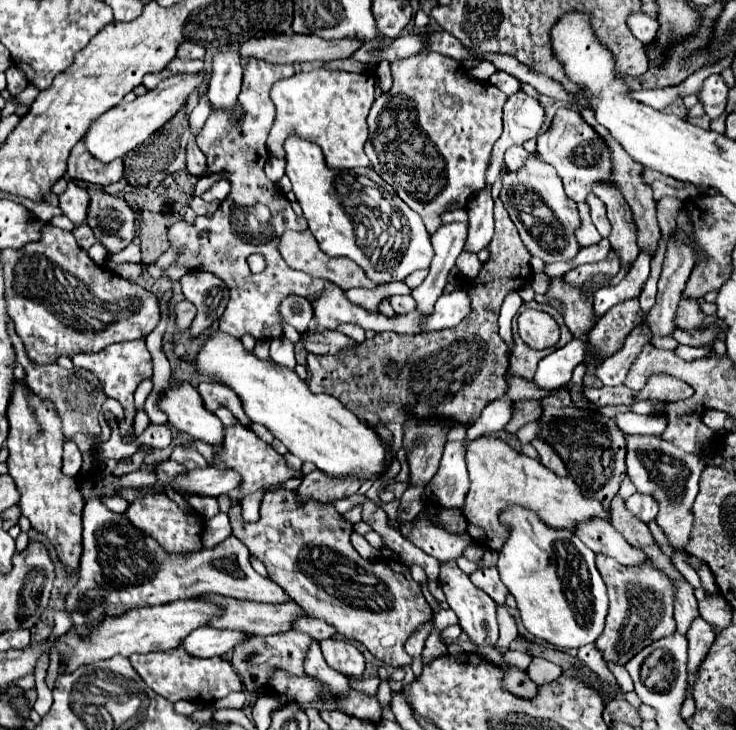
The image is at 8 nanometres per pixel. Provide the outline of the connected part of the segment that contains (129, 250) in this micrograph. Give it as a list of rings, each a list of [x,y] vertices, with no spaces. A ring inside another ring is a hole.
[[[136,240],[130,242],[124,250],[110,254],[110,258],[106,258],[106,264],[110,270],[114,270],[118,264],[124,264],[124,262],[140,262],[140,246]]]

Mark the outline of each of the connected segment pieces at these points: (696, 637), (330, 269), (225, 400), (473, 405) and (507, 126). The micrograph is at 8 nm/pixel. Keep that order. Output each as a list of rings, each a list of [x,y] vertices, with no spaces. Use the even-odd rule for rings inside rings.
[[[700,616],[692,622],[688,634],[688,686],[692,686],[698,678],[698,668],[706,658],[712,642],[714,642],[714,628],[712,624],[704,622]]]
[[[294,230],[284,232],[282,238],[280,238],[278,248],[280,248],[282,258],[288,262],[288,266],[292,266],[296,270],[302,270],[302,272],[306,272],[310,276],[318,276],[318,278],[330,280],[336,286],[340,286],[342,290],[348,290],[348,288],[378,288],[378,286],[384,286],[384,284],[372,282],[366,276],[366,272],[356,262],[352,262],[350,258],[330,258],[330,256],[326,256],[320,250],[320,246],[318,246],[318,242],[316,242],[316,238],[312,236],[310,230],[304,230],[304,232],[294,232]]]
[[[202,382],[202,384],[198,384],[198,394],[202,396],[206,410],[216,412],[220,406],[224,406],[230,412],[234,412],[242,424],[250,426],[248,416],[244,414],[242,406],[240,406],[240,398],[236,398],[236,394],[232,394],[232,390],[228,390],[226,386],[220,386],[218,382]]]
[[[496,198],[494,206],[494,220],[496,220],[496,232],[488,246],[490,258],[482,262],[478,278],[470,278],[462,286],[468,288],[470,296],[470,314],[454,328],[440,330],[440,332],[428,332],[428,334],[398,334],[398,332],[378,332],[372,340],[364,340],[356,350],[342,350],[334,356],[316,356],[308,354],[308,368],[310,368],[310,390],[312,392],[326,392],[334,398],[340,398],[344,406],[350,412],[356,412],[356,416],[372,416],[372,414],[430,414],[428,410],[446,410],[446,418],[458,420],[458,422],[474,422],[478,420],[482,408],[494,400],[506,394],[508,384],[504,380],[510,348],[498,334],[498,312],[504,302],[504,296],[510,292],[520,290],[526,286],[532,278],[530,268],[530,252],[520,240],[520,234],[510,220],[508,210],[504,208],[502,200]],[[392,364],[398,366],[398,372],[392,368]]]
[[[518,90],[504,104],[504,132],[494,144],[492,162],[488,168],[488,184],[494,184],[498,170],[504,164],[504,152],[514,144],[524,144],[540,134],[546,112],[544,106],[530,94]]]

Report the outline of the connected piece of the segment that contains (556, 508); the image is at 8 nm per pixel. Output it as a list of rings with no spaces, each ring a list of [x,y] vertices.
[[[480,436],[476,440],[468,440],[466,442],[466,466],[468,466],[468,476],[470,476],[470,490],[464,498],[464,508],[462,514],[468,520],[468,532],[470,536],[480,544],[486,546],[490,550],[500,550],[500,546],[504,544],[506,538],[506,530],[504,526],[498,522],[498,512],[508,506],[508,504],[520,504],[526,506],[530,510],[534,510],[548,526],[552,528],[568,528],[574,530],[574,524],[590,518],[590,516],[600,516],[604,520],[610,520],[608,514],[604,512],[604,508],[600,506],[600,502],[584,498],[578,490],[578,486],[572,482],[572,478],[560,478],[556,474],[552,474],[552,470],[548,470],[546,466],[542,466],[538,460],[532,460],[520,452],[516,452],[514,448],[510,448],[504,440],[494,438],[494,436]]]

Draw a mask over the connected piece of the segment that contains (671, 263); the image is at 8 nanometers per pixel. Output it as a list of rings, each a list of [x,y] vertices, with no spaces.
[[[672,236],[666,244],[666,256],[662,264],[662,274],[658,280],[658,298],[648,314],[648,324],[654,336],[666,338],[676,330],[676,308],[684,290],[684,282],[692,270],[692,250],[684,244],[676,244]]]

